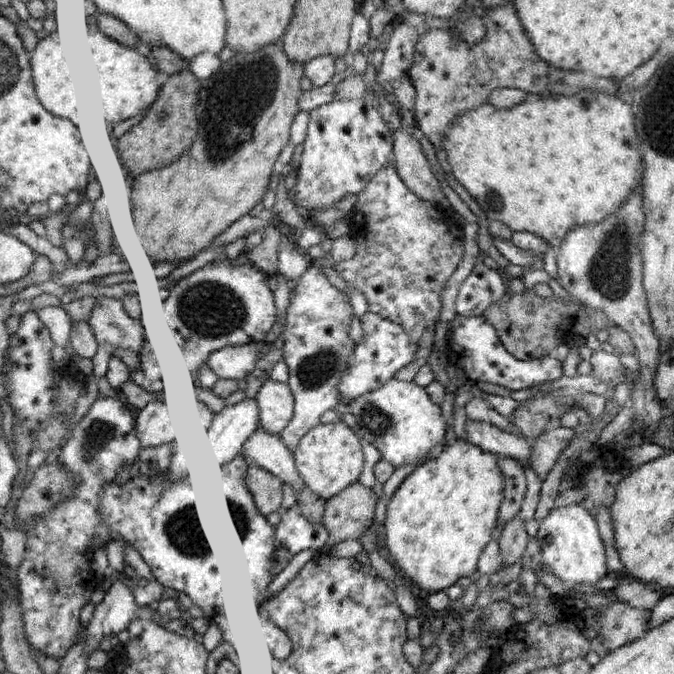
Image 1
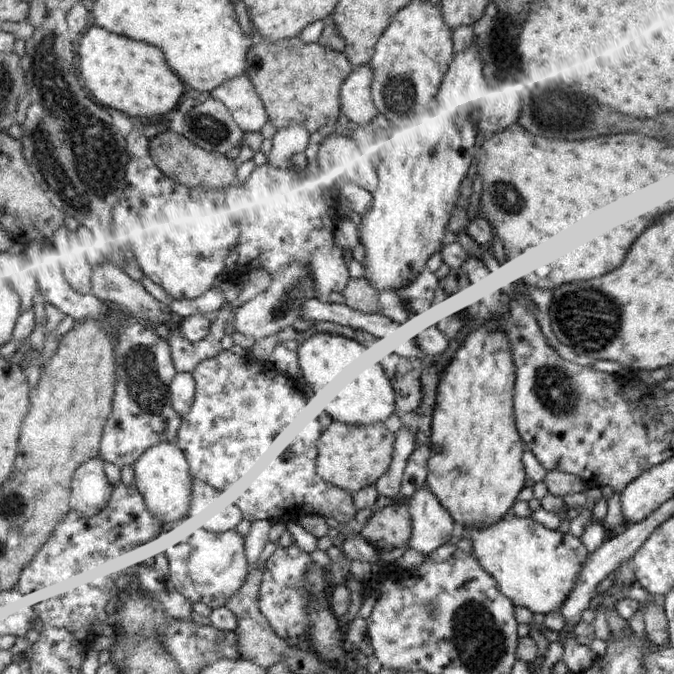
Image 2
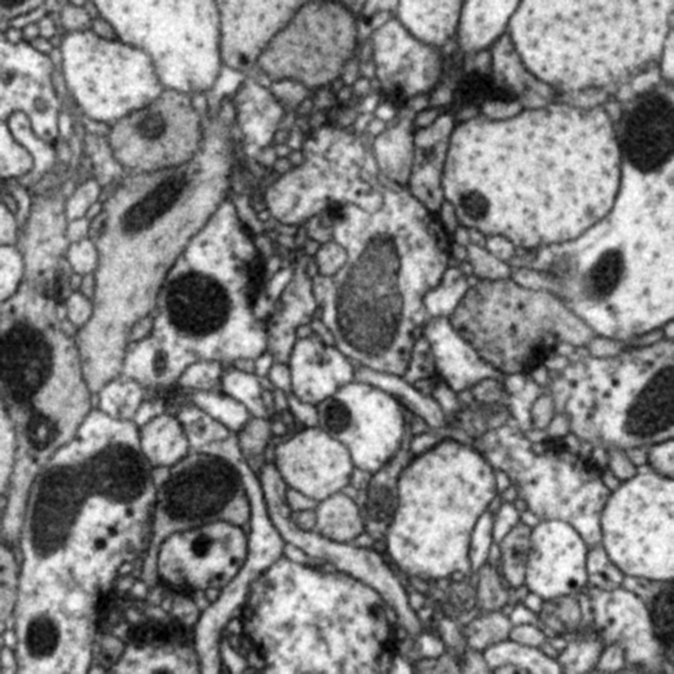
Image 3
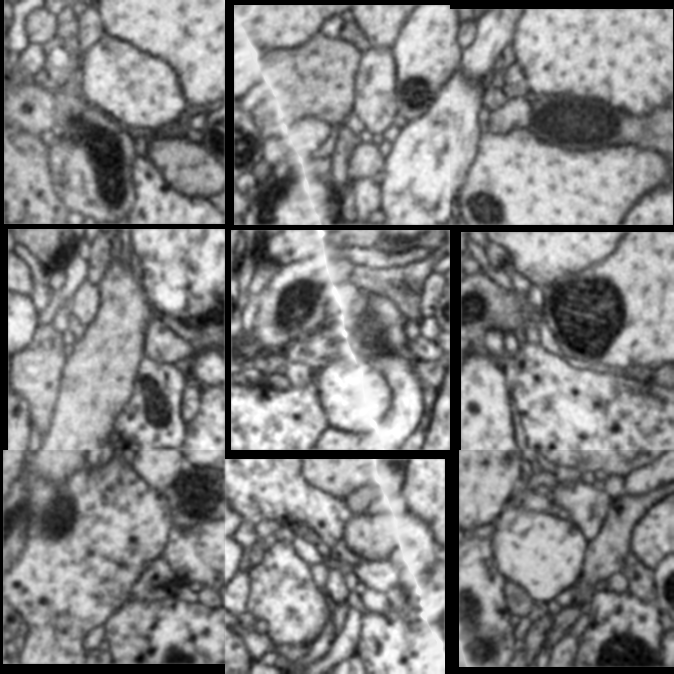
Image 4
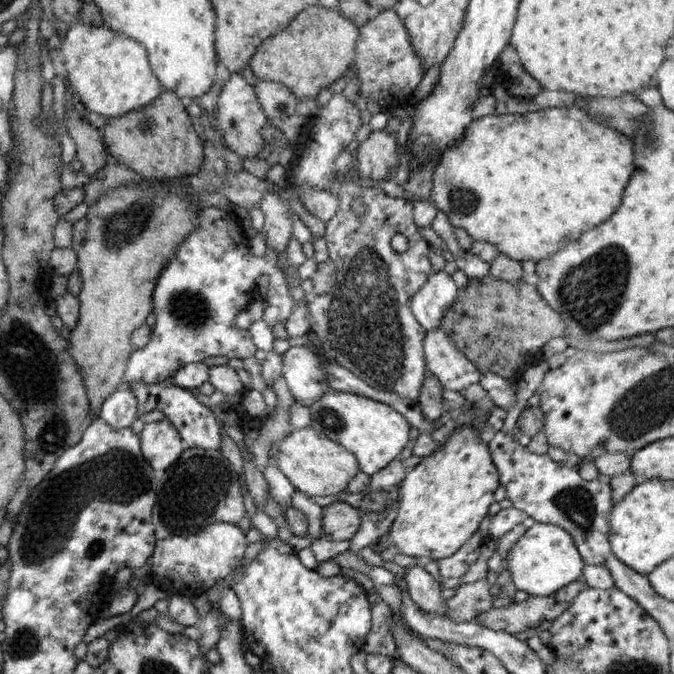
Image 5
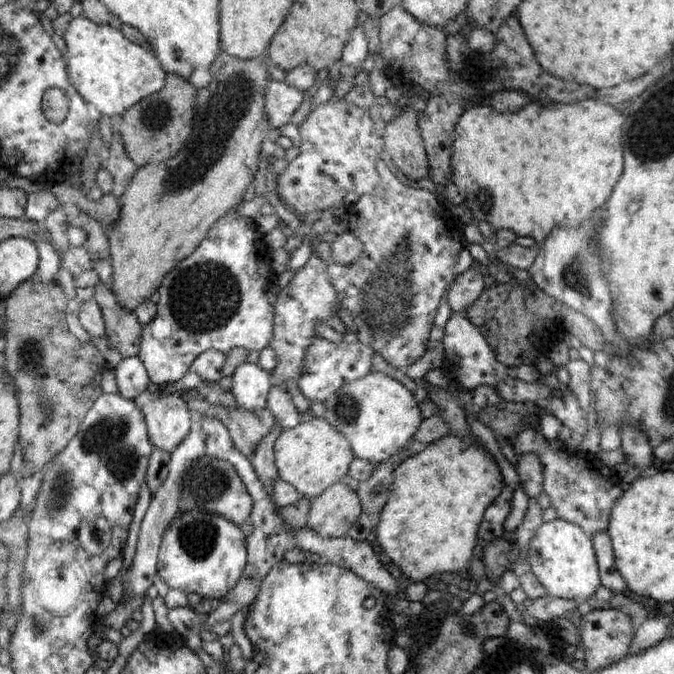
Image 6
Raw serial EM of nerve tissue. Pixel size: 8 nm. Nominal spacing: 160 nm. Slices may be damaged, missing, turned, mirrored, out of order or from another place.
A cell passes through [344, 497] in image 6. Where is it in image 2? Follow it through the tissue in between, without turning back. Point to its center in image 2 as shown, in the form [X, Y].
[392, 525]

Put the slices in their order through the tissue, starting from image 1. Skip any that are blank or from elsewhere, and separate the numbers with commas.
1, 6, 3, 5, 4, 2

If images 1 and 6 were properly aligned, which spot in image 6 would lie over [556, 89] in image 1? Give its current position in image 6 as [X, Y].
[555, 93]

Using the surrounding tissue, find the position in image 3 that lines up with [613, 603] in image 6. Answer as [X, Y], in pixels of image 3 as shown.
[605, 592]

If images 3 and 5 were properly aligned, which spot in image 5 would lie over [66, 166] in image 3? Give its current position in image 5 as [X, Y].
[57, 161]

